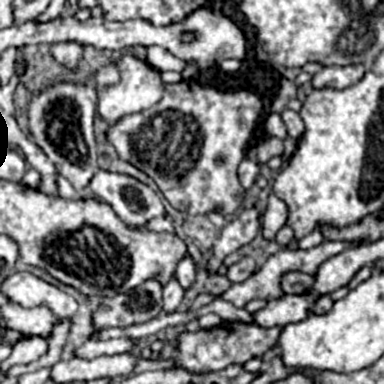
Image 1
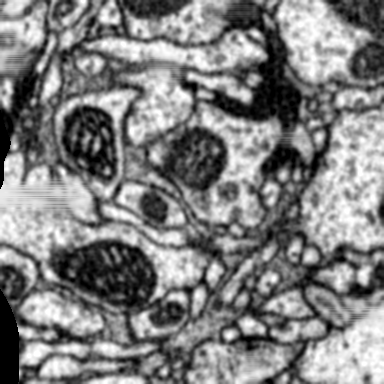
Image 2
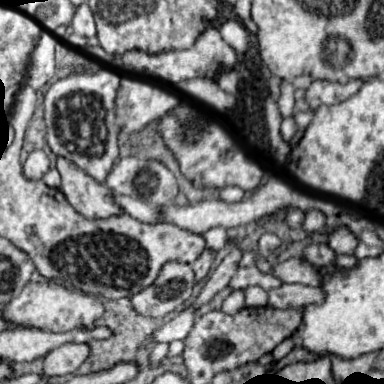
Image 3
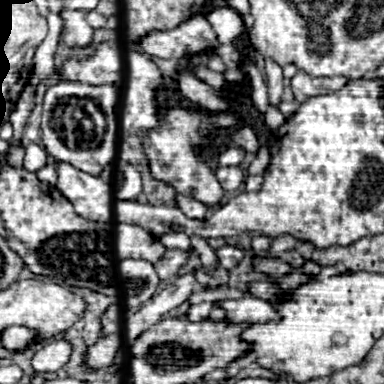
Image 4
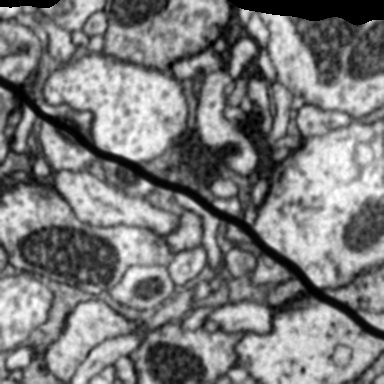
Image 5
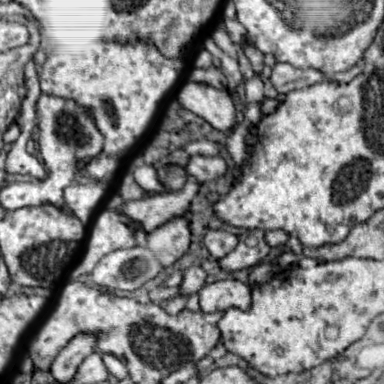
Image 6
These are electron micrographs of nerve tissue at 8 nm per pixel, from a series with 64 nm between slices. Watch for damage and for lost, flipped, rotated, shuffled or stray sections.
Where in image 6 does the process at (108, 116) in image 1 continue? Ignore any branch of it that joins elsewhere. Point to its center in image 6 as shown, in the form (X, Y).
(138, 97)

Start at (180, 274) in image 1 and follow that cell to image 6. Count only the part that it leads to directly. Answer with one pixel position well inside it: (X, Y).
(151, 212)

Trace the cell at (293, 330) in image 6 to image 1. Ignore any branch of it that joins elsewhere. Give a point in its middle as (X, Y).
(356, 332)

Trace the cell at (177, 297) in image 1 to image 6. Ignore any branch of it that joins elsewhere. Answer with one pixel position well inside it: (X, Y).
(170, 242)

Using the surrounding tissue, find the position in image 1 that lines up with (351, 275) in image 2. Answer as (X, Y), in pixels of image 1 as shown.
(327, 257)

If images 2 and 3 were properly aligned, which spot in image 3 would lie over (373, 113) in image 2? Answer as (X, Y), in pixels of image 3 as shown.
(351, 103)

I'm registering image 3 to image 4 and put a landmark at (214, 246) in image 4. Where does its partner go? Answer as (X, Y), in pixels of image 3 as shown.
(250, 233)

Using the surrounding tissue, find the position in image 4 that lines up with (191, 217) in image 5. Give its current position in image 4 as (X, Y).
(175, 211)

